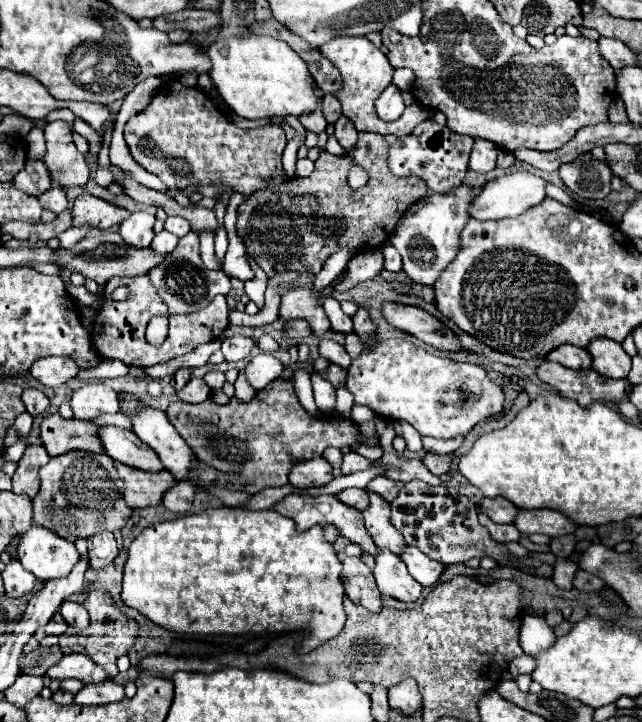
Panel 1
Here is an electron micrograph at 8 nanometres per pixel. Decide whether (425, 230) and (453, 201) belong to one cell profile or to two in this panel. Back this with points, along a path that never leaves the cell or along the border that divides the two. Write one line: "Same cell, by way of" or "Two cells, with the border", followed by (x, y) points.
Same cell, by way of (424, 228)

